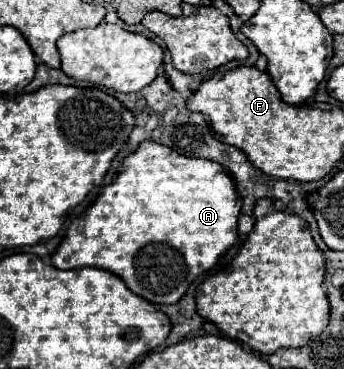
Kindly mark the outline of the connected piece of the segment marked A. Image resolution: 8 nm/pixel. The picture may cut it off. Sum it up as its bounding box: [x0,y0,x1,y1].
[53,141,243,305]

